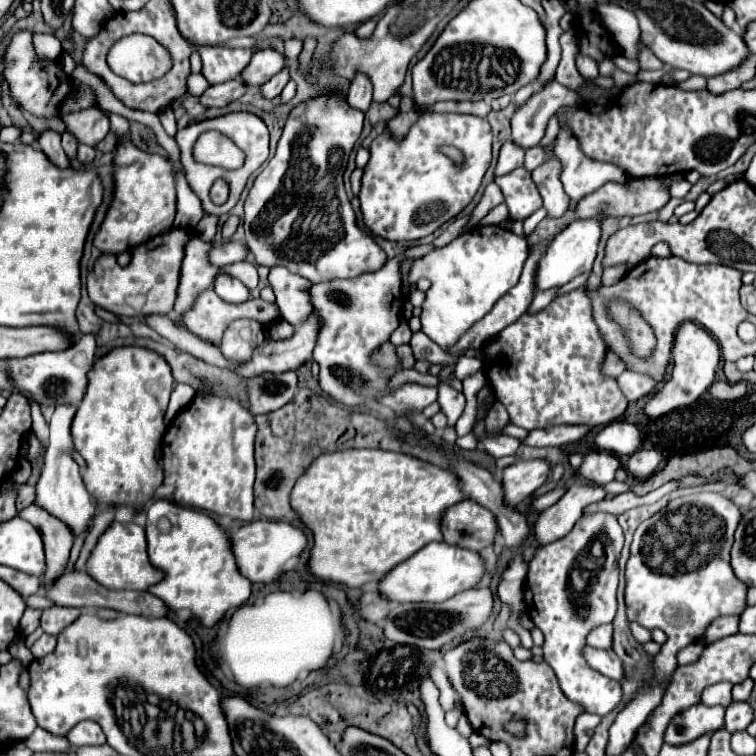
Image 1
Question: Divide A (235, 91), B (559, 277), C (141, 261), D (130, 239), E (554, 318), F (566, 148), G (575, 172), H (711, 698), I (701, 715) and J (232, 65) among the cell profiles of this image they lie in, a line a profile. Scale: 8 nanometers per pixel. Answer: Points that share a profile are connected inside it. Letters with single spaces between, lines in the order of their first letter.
A
B
C
D
E
F G
H
I
J

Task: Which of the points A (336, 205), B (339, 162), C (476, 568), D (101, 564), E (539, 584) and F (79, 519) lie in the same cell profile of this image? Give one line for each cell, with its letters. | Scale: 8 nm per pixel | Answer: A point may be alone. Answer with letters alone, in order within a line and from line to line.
A B
C
D
E
F

